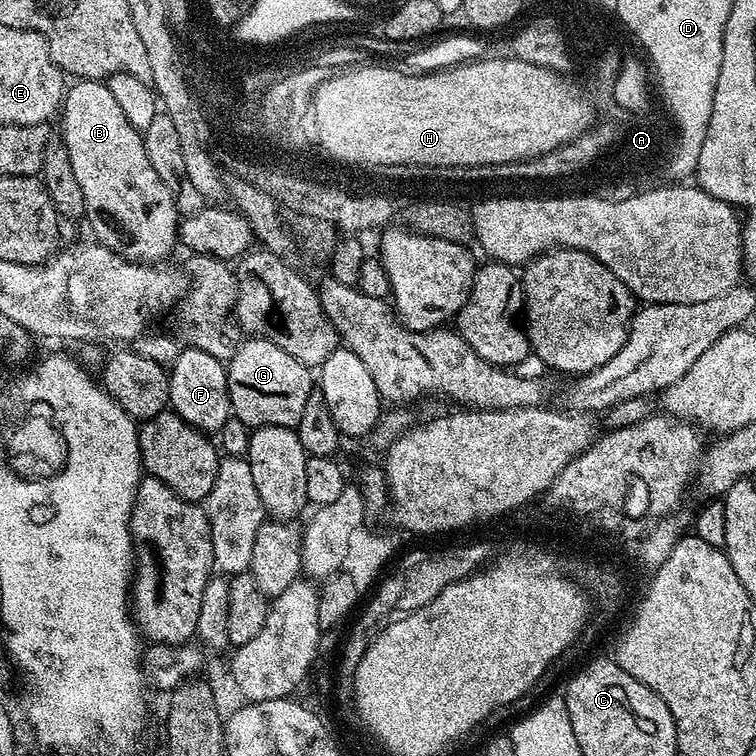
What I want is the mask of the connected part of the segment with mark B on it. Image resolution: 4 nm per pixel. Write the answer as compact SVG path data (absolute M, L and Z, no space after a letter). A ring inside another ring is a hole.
M77 79L73 84L76 85L73 88L71 85L65 91L62 101L62 139L70 154L70 166L74 166L78 186L82 186L85 209L89 213L96 212L100 220L108 219L116 227L117 234L128 239L109 239L107 246L111 252L116 252L126 260L135 260L137 264L149 266L167 261L172 247L178 244L178 209L172 191L164 185L162 178L158 178L154 166L150 166L141 129L130 126L126 114L122 114L122 106L118 106L114 94L110 94L107 83Z

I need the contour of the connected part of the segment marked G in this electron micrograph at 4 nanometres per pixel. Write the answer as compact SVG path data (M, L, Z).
M248 338L227 361L228 397L232 403L232 416L247 424L249 429L266 426L295 428L302 418L302 410L314 391L314 376L309 365L290 358L282 346L259 338Z

